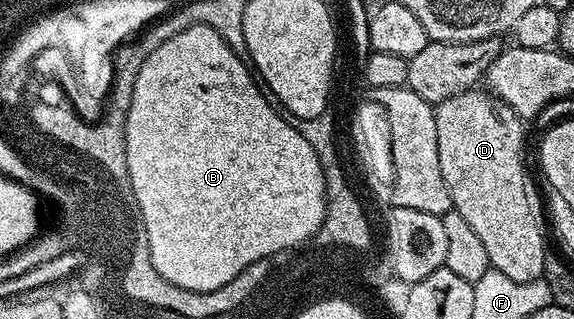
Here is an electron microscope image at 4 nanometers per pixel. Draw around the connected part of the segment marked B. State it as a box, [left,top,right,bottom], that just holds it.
[126,24,324,290]

